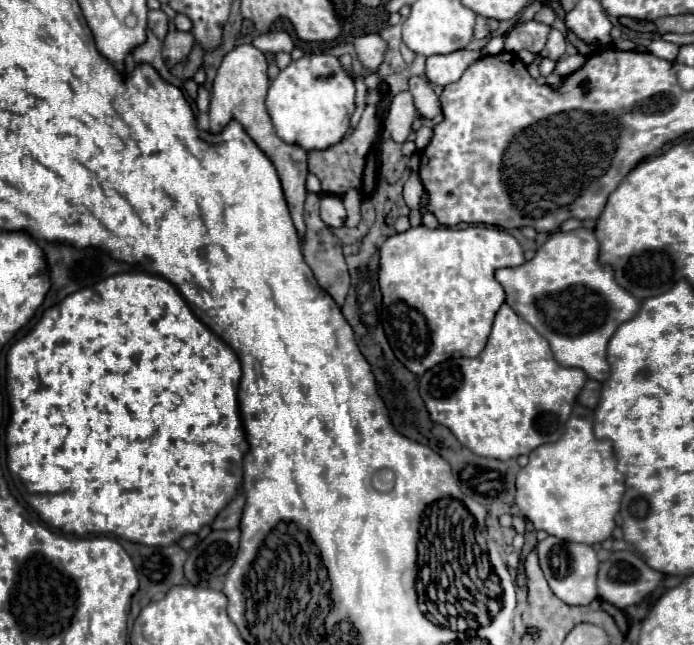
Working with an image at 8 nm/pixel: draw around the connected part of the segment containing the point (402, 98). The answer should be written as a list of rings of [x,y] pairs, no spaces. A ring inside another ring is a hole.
[[[400,92],[392,98],[388,116],[384,120],[384,128],[390,132],[394,142],[406,142],[412,132],[412,122],[416,118],[416,106],[410,92]]]

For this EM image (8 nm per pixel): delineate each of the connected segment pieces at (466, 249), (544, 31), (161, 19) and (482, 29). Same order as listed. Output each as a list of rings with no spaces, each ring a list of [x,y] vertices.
[[[418,226],[390,236],[380,248],[378,284],[382,292],[382,324],[396,358],[410,372],[424,374],[448,358],[478,356],[490,336],[492,320],[504,304],[504,288],[494,278],[494,272],[498,268],[516,268],[524,262],[524,250],[518,240],[498,228],[438,226],[430,230],[426,226]]]
[[[536,20],[518,22],[504,34],[504,50],[514,54],[520,50],[538,54],[546,44],[548,34],[550,34],[550,26],[542,22],[536,22]]]
[[[150,10],[148,12],[148,28],[160,38],[164,40],[166,32],[168,32],[168,18],[162,10]]]
[[[478,16],[476,18],[476,28],[474,28],[474,38],[488,38],[496,28],[498,28],[498,20]]]

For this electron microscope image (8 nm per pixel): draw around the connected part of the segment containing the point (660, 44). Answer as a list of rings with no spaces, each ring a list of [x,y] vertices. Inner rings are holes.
[[[660,38],[652,40],[646,50],[648,50],[650,54],[658,56],[658,58],[664,58],[664,60],[674,60],[676,54],[678,54],[678,46],[676,46],[676,44],[666,42],[666,40],[660,40]]]

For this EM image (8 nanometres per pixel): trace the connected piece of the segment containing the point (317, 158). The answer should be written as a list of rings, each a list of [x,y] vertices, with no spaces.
[[[368,104],[364,108],[364,114],[360,118],[360,124],[356,126],[356,130],[346,136],[344,140],[340,140],[338,144],[326,148],[326,150],[312,150],[308,154],[308,170],[312,174],[316,174],[322,182],[322,192],[326,194],[336,194],[336,196],[344,196],[348,190],[358,190],[362,186],[362,170],[364,170],[364,160],[366,154],[370,150],[370,146],[374,144],[378,136],[378,120],[376,120],[376,106]]]

